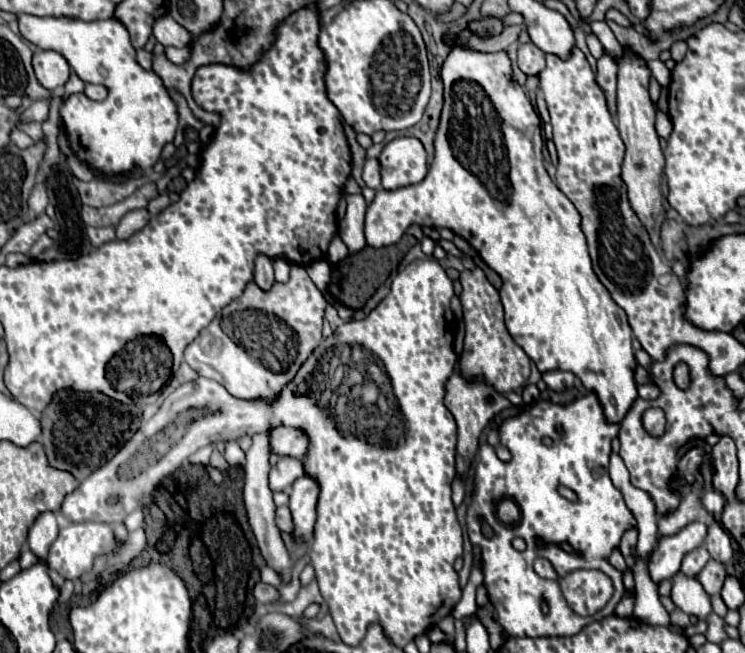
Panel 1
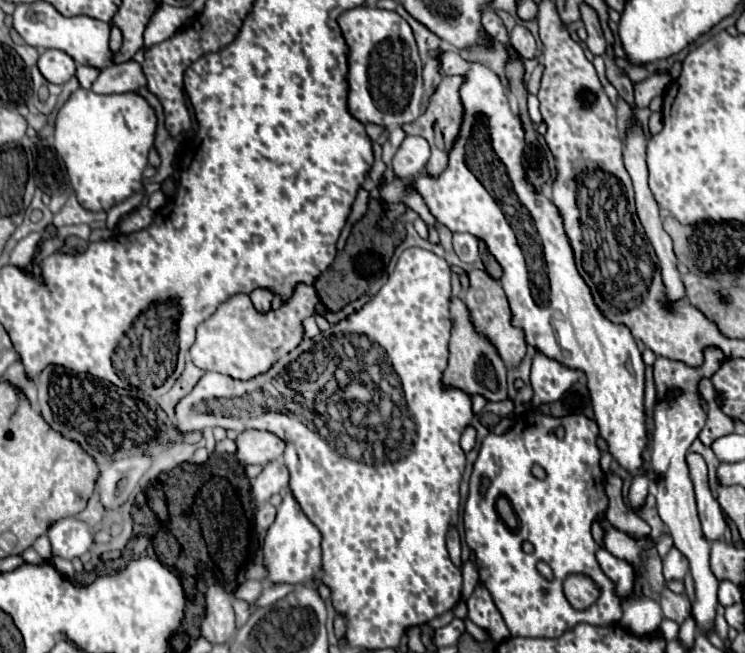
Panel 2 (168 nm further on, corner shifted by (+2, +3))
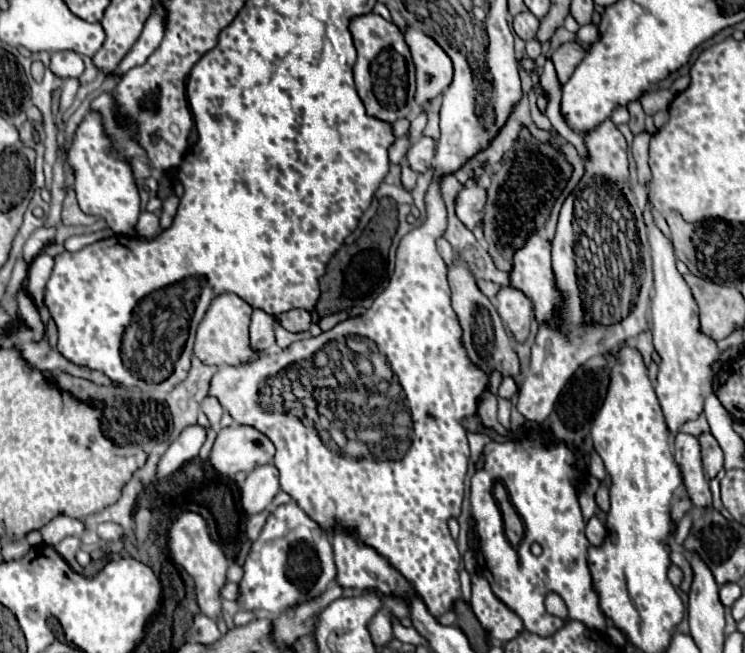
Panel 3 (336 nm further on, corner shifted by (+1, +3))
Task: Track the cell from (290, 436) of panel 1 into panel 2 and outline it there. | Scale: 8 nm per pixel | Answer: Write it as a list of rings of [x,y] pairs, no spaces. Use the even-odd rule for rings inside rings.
[[[242,431],[238,433],[236,439],[238,451],[236,457],[238,461],[246,463],[246,465],[266,465],[274,459],[280,459],[284,455],[286,443],[282,443],[282,439],[278,439],[278,435],[270,433],[270,431]]]

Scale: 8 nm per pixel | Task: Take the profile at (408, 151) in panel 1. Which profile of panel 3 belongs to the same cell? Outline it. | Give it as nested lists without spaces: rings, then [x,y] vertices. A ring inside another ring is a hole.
[[[421,137],[415,141],[407,153],[407,161],[413,171],[423,173],[431,167],[431,161],[435,157],[435,141],[431,137]]]

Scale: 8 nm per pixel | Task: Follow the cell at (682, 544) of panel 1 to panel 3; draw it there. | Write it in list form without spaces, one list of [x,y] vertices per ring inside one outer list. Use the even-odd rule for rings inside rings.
[[[591,517],[587,521],[585,535],[587,535],[587,539],[589,539],[591,545],[601,545],[603,539],[605,539],[605,535],[607,535],[607,529],[605,529],[605,525],[597,517]]]

